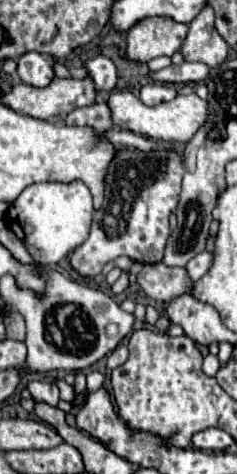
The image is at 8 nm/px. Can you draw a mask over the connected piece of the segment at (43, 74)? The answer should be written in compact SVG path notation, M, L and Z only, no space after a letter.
M30 52L30 54L24 54L20 60L18 60L18 78L24 82L24 84L30 84L30 86L38 86L38 88L44 88L48 86L56 76L54 76L54 70L52 70L52 64L46 56L38 54L38 52Z

